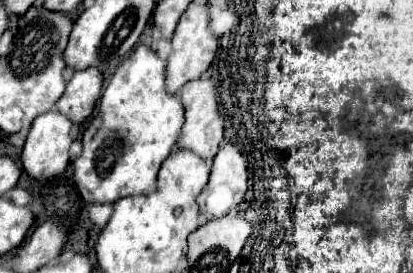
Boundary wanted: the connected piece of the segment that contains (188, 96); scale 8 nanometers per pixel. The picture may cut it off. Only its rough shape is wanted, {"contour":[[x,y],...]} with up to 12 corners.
{"contour":[[211,78],[181,88],[185,124],[177,148],[211,160],[224,116]]}

